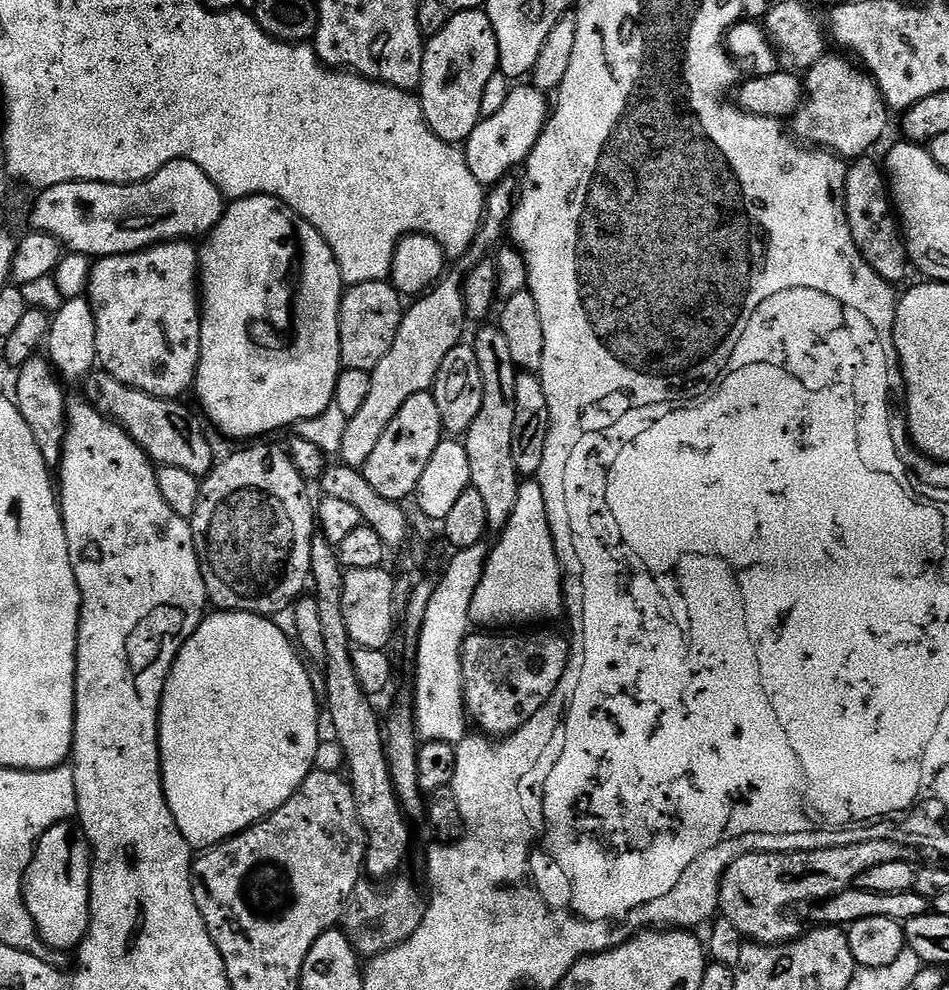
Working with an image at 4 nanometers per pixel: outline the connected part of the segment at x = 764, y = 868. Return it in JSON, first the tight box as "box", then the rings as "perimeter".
{"box":[720,838,909,944],"perimeter":[[[886,838],[854,842],[826,849],[798,852],[748,852],[739,856],[720,879],[720,907],[723,919],[734,922],[745,941],[758,944],[789,944],[801,935],[802,927],[788,911],[795,904],[811,905],[828,900],[853,887],[866,870],[886,862],[908,860],[909,849]]]}

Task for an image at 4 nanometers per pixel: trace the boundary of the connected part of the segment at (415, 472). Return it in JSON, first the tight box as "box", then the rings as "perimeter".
{"box":[363,391,446,502],"perimeter":[[[431,391],[414,394],[414,398],[406,398],[402,402],[402,410],[394,414],[394,422],[386,426],[386,434],[382,434],[382,442],[378,442],[374,454],[363,466],[366,482],[382,494],[382,498],[404,502],[404,499],[415,493],[422,474],[430,458],[434,458],[434,450],[438,450],[446,433],[442,426],[442,414],[438,414],[438,402],[434,402]]]}

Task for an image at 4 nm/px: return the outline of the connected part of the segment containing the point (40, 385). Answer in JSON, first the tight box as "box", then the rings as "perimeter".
{"box":[14,354,69,469],"perimeter":[[[40,354],[31,356],[15,376],[14,399],[18,410],[22,418],[26,418],[26,426],[30,426],[30,431],[34,433],[34,442],[38,442],[38,450],[42,450],[42,458],[46,458],[49,469],[59,469],[64,458],[64,435],[68,429],[69,401],[64,400],[65,385],[54,375],[51,363]]]}

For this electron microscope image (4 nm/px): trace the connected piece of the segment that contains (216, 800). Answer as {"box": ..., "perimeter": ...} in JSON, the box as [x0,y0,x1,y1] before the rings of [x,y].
{"box":[160,610,322,850],"perimeter":[[[216,610],[212,613],[205,615],[204,621],[198,626],[198,630],[194,630],[194,634],[190,637],[186,643],[182,646],[182,650],[176,656],[174,666],[170,670],[170,674],[166,678],[164,683],[164,693],[162,694],[162,702],[160,703],[160,770],[164,778],[164,797],[168,800],[170,810],[174,814],[174,822],[178,826],[178,830],[185,838],[188,839],[188,843],[195,846],[200,850],[207,850],[212,847],[213,844],[221,844],[223,840],[231,840],[233,836],[237,836],[239,832],[244,832],[253,824],[258,824],[260,821],[265,820],[267,816],[274,810],[278,810],[284,803],[286,803],[295,792],[297,792],[302,786],[302,782],[308,777],[316,766],[316,755],[318,754],[318,746],[322,739],[322,733],[320,733],[320,716],[322,720],[322,704],[318,699],[318,693],[314,686],[311,684],[312,672],[309,665],[306,663],[305,657],[298,651],[297,645],[280,631],[278,626],[272,618],[267,616],[259,616],[253,612],[226,612],[223,610]]]}

